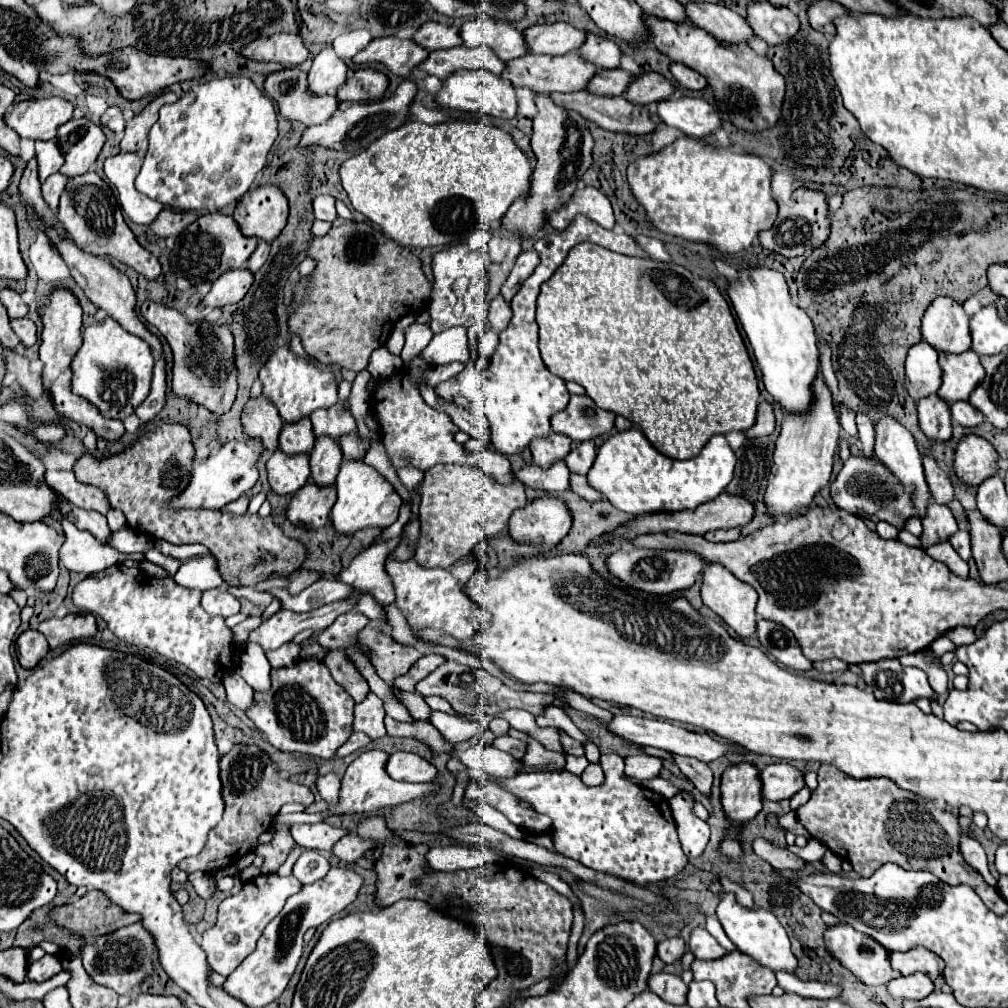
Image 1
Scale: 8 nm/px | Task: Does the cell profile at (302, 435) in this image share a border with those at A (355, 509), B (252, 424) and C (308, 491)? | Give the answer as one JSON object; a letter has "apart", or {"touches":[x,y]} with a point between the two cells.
{"A":"apart","B":{"touches":[279,434]},"C":"apart"}

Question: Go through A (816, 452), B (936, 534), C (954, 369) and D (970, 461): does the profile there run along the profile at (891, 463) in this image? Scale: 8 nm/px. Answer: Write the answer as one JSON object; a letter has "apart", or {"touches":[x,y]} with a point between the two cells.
{"A":"apart","B":{"touches":[926,508]},"C":"apart","D":"apart"}

